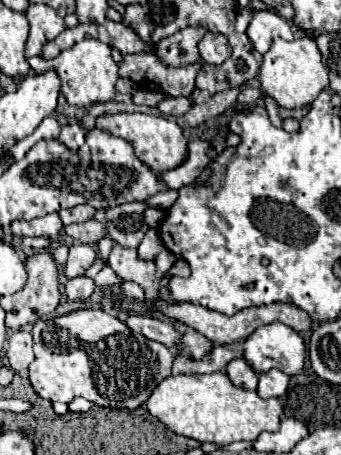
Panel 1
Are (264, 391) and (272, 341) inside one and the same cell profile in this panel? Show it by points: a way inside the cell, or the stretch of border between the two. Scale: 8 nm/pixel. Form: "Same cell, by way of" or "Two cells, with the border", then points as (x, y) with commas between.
Two cells, with the border (258, 373), (268, 372), (269, 370), (277, 369), (281, 370), (281, 372), (284, 372), (285, 374), (287, 374), (287, 376), (290, 377)

